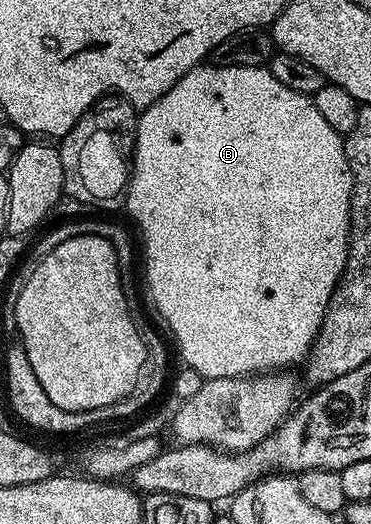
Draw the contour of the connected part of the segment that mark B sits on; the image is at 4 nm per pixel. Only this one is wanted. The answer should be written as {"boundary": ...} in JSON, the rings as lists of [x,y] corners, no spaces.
{"boundary":[[[203,64],[195,66],[189,70],[178,83],[160,100],[156,100],[151,106],[145,107],[141,111],[138,119],[138,132],[134,135],[134,161],[130,172],[130,185],[126,187],[124,199],[125,209],[130,209],[130,214],[134,217],[134,222],[138,225],[138,230],[142,233],[142,246],[146,249],[146,290],[150,293],[150,298],[154,301],[154,306],[158,309],[158,314],[170,325],[170,330],[174,333],[174,338],[178,341],[178,350],[182,353],[182,362],[190,366],[196,372],[200,372],[202,379],[208,378],[245,378],[247,376],[258,376],[263,372],[278,372],[282,366],[290,366],[293,362],[298,362],[307,357],[310,347],[314,345],[314,338],[322,328],[322,321],[326,315],[326,309],[330,303],[330,297],[334,294],[334,289],[338,286],[338,281],[342,278],[342,273],[348,260],[350,251],[350,197],[354,187],[354,174],[350,170],[350,162],[346,159],[346,143],[343,135],[338,134],[326,123],[324,116],[316,112],[316,104],[313,97],[292,92],[272,76],[272,72],[266,66],[216,66],[213,64]]]}

